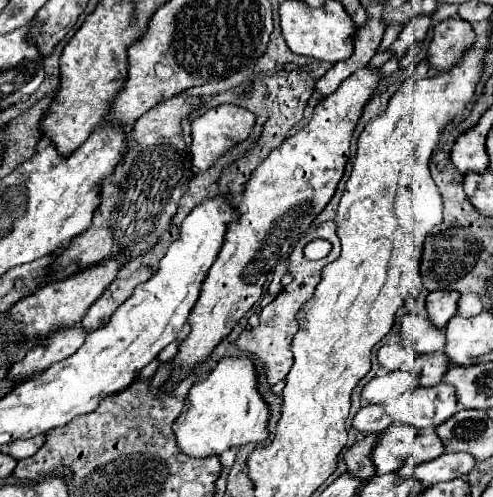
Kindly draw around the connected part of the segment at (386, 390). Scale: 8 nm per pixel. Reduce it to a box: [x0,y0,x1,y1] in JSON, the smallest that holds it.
[361,371,417,405]

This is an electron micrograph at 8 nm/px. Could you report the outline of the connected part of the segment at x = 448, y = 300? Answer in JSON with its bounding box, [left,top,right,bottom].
[427,291,459,329]

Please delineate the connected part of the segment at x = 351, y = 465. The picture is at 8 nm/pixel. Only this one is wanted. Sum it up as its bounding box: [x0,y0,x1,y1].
[345,433,377,481]

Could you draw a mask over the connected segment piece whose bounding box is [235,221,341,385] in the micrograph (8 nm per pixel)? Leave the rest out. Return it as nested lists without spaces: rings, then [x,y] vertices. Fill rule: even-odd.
[[[325,221],[325,223],[321,223],[319,227],[315,227],[311,233],[307,233],[305,237],[301,237],[301,239],[297,241],[295,249],[293,249],[293,253],[289,255],[289,261],[291,261],[289,273],[293,275],[293,281],[291,281],[287,287],[283,287],[283,291],[281,291],[269,305],[263,307],[263,311],[261,311],[261,315],[259,315],[259,325],[253,327],[251,331],[243,331],[243,333],[239,335],[239,339],[237,339],[237,343],[235,343],[237,349],[255,355],[255,357],[265,365],[265,379],[267,379],[269,385],[279,383],[279,381],[285,379],[285,375],[289,373],[289,369],[291,369],[291,357],[293,357],[293,355],[291,355],[291,341],[293,341],[293,335],[297,333],[297,319],[295,319],[295,315],[297,315],[299,307],[301,307],[307,299],[311,299],[311,295],[313,295],[313,291],[315,291],[315,287],[317,287],[319,279],[321,279],[323,267],[325,267],[327,263],[335,261],[335,259],[339,257],[339,251],[341,251],[341,249],[339,249],[339,237],[337,237],[337,223],[335,223],[335,221]],[[313,239],[327,239],[327,241],[333,245],[331,253],[329,253],[325,259],[309,261],[309,259],[303,257],[301,249],[303,249],[309,241],[313,241]]]

